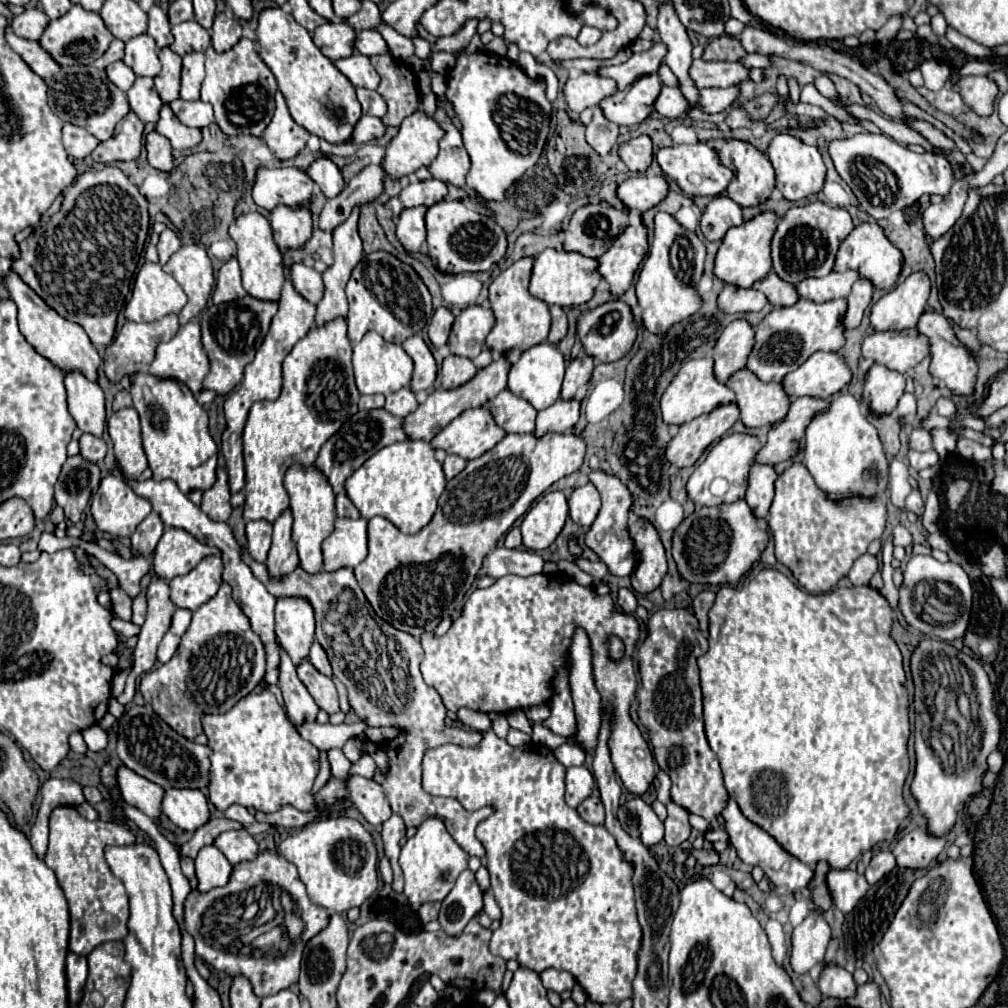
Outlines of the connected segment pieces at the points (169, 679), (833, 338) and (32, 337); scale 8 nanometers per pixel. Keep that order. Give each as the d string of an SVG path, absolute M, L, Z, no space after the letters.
M222 584L218 594L194 612L192 624L182 636L182 642L170 662L150 670L140 692L144 702L180 736L194 740L202 734L202 714L224 714L240 698L248 696L264 678L266 654L264 644L252 632L250 620L232 598L230 584Z
M800 298L790 308L774 308L758 326L756 326L756 342L748 356L746 368L754 372L762 382L780 382L788 372L796 370L804 360L818 352L838 352L844 346L844 328L842 316L846 312L846 300L830 300L824 304L816 304L812 300Z
M8 272L6 280L4 280L10 298L16 302L18 306L18 324L20 324L20 332L24 334L26 342L34 346L34 350L44 356L46 360L50 360L56 368L60 368L62 372L72 372L78 370L82 372L88 380L96 382L98 380L98 368L102 364L100 354L96 352L96 348L92 346L92 342L88 340L88 334L84 332L84 328L80 328L80 324L72 324L68 320L64 320L62 316L58 316L52 308L48 308L48 304L44 304L44 300L40 296L36 296L36 292L32 292L32 288L28 288L28 284L24 284L24 280L20 280L20 276L16 276L14 272Z

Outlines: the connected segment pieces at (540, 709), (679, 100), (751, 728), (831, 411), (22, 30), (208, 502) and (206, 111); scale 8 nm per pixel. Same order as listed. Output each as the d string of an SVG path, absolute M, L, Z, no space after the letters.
M540 704L540 706L530 706L530 708L526 708L524 714L526 714L526 718L528 718L532 724L536 724L536 722L544 722L544 720L550 716L550 710L548 710L548 706Z
M662 86L662 92L654 102L654 110L666 118L680 118L688 110L688 100L680 92L680 88Z
M762 570L758 576L740 587L722 586L716 594L716 602L710 608L710 648L698 658L702 694L704 694L704 724L710 748L716 752L720 766L724 770L724 784L742 810L742 814L774 836L784 850L796 856L808 866L826 860L834 870L844 870L852 860L862 856L874 844L882 840L892 840L898 826L908 818L910 808L902 798L904 780L908 776L908 750L906 742L910 736L908 722L908 694L904 688L902 654L896 642L890 638L894 612L888 600L870 586L834 588L826 594L808 594L798 588L790 578L778 570Z
M846 390L830 400L824 412L818 412L806 426L804 464L820 490L838 500L844 496L880 496L888 484L888 462L876 428L868 422L864 406Z
M26 8L22 14L14 16L12 20L12 30L16 36L26 38L26 40L40 40L44 28L48 26L48 16L40 8Z
M224 468L216 470L216 482L212 488L202 494L202 512L206 512L216 522L226 522L232 514L230 506L230 490L228 490L228 474Z
M182 98L170 102L170 108L174 110L174 114L178 116L178 120L184 126L194 126L194 128L204 128L210 126L214 122L214 114L212 114L212 106L196 100L196 102L186 102Z

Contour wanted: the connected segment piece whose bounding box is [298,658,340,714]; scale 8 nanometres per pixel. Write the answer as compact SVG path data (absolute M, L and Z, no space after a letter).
M304 658L300 664L298 664L298 678L302 680L302 684L308 688L308 692L312 694L314 702L326 710L328 714L334 714L340 710L338 706L338 694L336 694L336 686L334 682L316 672L316 668L312 666L312 662L308 658Z

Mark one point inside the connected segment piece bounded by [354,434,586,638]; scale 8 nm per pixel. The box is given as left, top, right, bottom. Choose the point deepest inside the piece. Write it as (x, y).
(412, 581)

